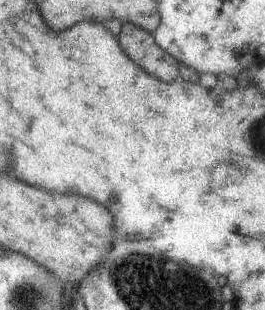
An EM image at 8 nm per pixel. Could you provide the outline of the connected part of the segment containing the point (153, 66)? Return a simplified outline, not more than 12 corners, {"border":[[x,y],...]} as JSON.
{"border":[[122,24],[118,44],[138,68],[170,82],[177,60],[147,30]]}

